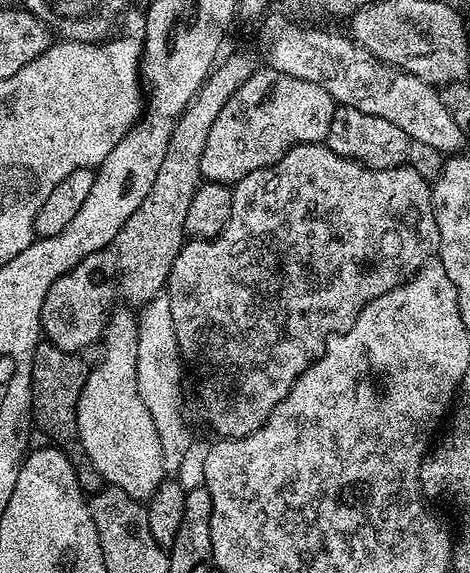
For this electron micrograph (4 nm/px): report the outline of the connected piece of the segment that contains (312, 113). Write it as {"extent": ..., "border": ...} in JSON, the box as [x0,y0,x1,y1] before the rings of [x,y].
{"extent":[200,66,335,186],"border":[[[269,66],[259,67],[258,72],[252,74],[252,78],[248,78],[248,82],[244,82],[244,86],[240,86],[240,90],[236,90],[236,94],[232,94],[232,98],[228,98],[228,106],[224,106],[224,110],[220,110],[220,118],[216,118],[216,122],[212,122],[212,130],[208,133],[208,143],[204,146],[204,158],[200,158],[200,170],[202,171],[203,181],[211,184],[228,184],[233,186],[238,183],[240,178],[252,174],[252,170],[260,170],[264,166],[272,166],[286,151],[296,147],[297,144],[323,143],[328,130],[332,126],[332,114],[335,107],[334,100],[328,94],[328,90],[316,86],[316,82],[304,82],[304,78],[292,78],[288,74],[280,74],[275,68]]]}

